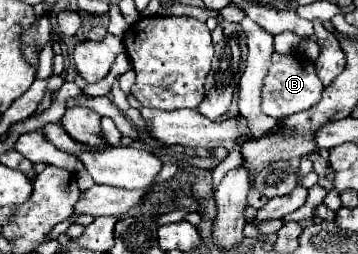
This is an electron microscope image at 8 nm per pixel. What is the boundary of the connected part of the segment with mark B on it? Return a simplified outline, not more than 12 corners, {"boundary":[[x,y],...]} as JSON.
{"boundary":[[272,54],[264,114],[280,120],[312,108],[324,86],[314,62]]}

